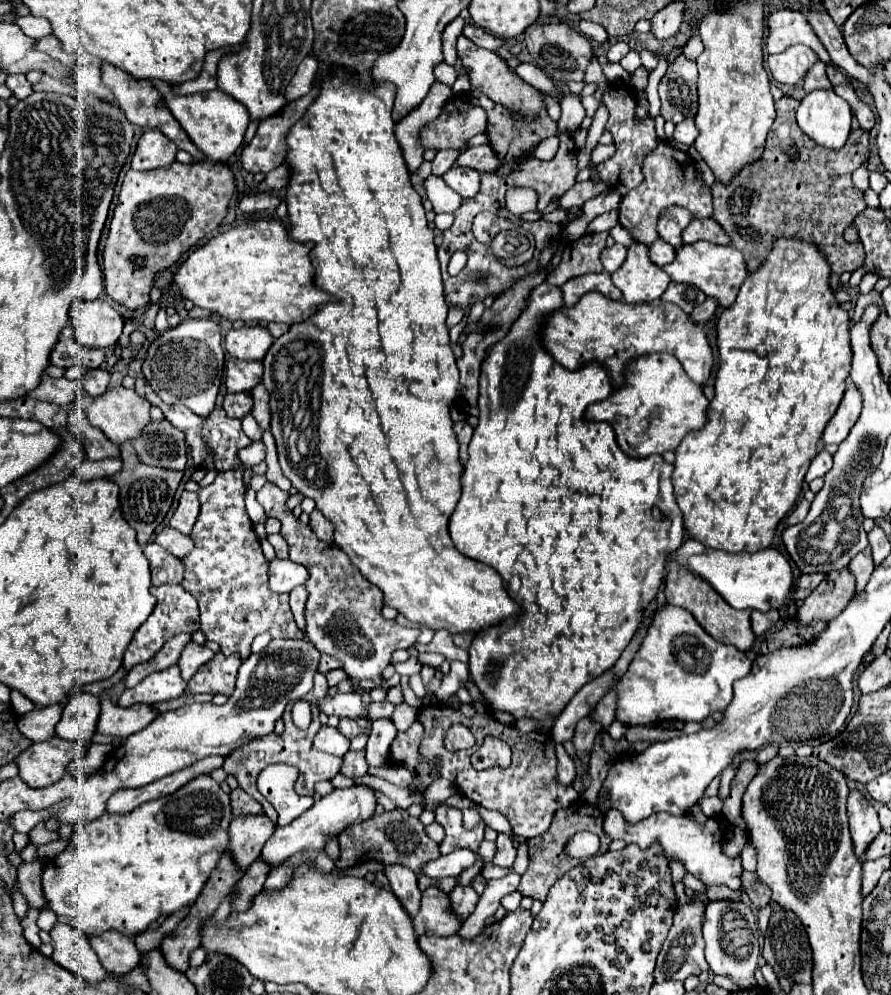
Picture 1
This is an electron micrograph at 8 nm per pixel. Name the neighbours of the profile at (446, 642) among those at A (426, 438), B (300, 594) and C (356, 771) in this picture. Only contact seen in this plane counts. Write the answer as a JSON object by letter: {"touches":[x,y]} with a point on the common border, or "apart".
{"A":{"touches":[444,629]},"B":"apart","C":"apart"}

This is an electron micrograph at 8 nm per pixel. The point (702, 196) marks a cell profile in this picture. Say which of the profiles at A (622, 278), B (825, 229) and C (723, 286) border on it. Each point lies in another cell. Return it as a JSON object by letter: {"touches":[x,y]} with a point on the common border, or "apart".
{"A":{"touches":[642,243]},"B":{"touches":[712,201]},"C":"apart"}

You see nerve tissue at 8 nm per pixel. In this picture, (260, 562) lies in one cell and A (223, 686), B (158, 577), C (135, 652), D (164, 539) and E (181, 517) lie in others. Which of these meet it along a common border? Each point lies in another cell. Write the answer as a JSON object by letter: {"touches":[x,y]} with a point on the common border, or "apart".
{"A":{"touches":[232,653]},"B":{"touches":[183,571]},"C":{"touches":[196,602]},"D":{"touches":[192,547]},"E":{"touches":[199,512]}}

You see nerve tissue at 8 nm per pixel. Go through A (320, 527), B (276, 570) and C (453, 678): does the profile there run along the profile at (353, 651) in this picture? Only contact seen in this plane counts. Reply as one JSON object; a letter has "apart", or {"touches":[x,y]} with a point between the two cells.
{"A":{"touches":[317,536]},"B":{"touches":[301,565]},"C":"apart"}

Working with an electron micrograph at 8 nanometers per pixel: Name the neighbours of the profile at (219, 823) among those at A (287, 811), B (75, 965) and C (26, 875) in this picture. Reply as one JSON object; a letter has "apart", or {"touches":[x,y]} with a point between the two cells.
{"A":"apart","B":{"touches":[73,927]},"C":{"touches":[41,886]}}

